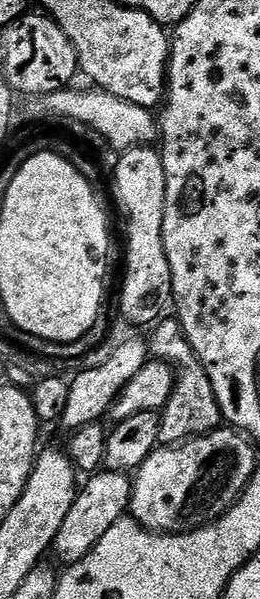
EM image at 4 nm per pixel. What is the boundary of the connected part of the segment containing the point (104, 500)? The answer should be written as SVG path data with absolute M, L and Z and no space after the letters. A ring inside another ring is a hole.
M110 469L100 470L92 474L87 484L78 488L73 509L69 509L69 517L61 521L61 529L53 544L53 555L63 562L63 565L79 563L92 549L113 529L118 519L128 514L131 506L132 480L122 471Z

